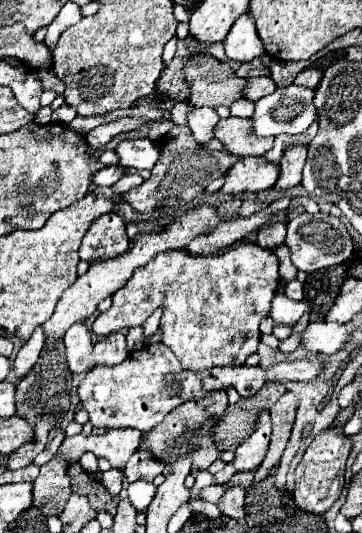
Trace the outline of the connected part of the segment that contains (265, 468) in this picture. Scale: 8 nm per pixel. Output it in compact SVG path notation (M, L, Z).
M286 392L284 396L280 396L280 400L270 408L270 416L272 416L272 440L270 440L270 448L268 454L264 458L264 462L258 466L258 470L254 472L254 484L262 482L270 470L280 462L282 452L286 448L286 442L290 438L290 430L294 424L294 416L296 416L296 394Z

